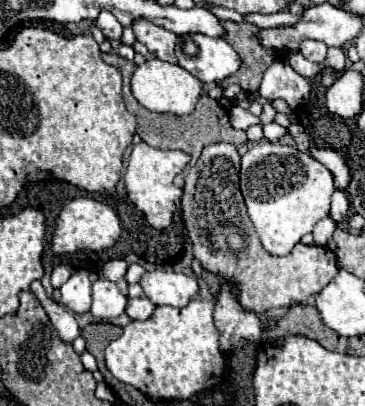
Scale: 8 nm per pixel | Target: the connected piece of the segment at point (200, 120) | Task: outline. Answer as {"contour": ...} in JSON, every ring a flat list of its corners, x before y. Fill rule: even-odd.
{"contour":[[115,52,111,54,101,54,103,60,107,64,113,64,115,68,119,68,121,76,123,76,123,100,125,100,125,106,131,114,135,114,137,118,137,134,141,136,143,142,147,142,149,146,153,148,161,148,161,150,183,150,183,152,189,152,193,156,193,160,199,158,203,146,207,144,213,144,213,142,231,142,235,144,237,148,241,144,247,144,247,134,243,130,235,130,231,128,229,124,229,116,227,116,227,110,221,108,217,104,217,100,211,100,209,96,201,96,199,102,197,102,197,108,189,114,189,116,175,116,175,114,157,114,157,112,151,112,147,108,143,108,131,94,131,88,129,88,129,80,131,80,131,74,135,70,135,62,129,62,121,56,117,56]]}

